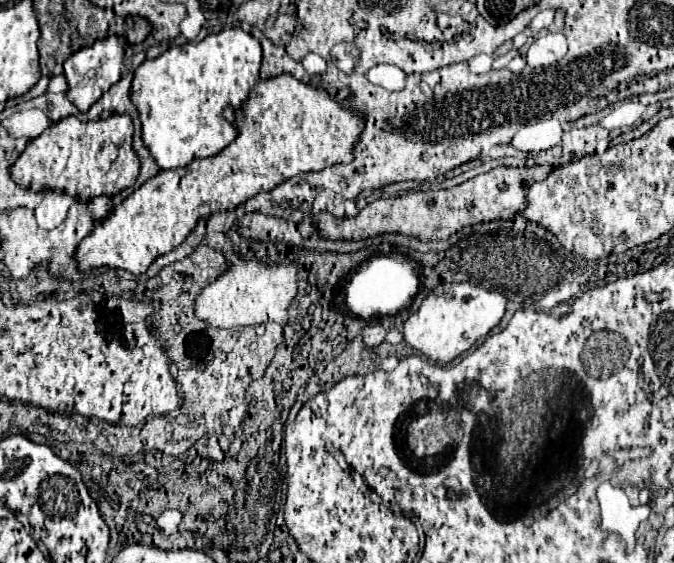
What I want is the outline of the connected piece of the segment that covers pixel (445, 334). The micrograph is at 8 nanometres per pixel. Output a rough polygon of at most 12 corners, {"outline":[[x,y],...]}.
{"outline":[[439,284],[403,338],[449,364],[501,322],[507,298]]}

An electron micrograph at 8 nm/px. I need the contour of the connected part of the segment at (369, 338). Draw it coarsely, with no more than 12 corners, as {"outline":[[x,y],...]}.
{"outline":[[377,322],[363,330],[363,342],[369,348],[385,340],[385,328]]}

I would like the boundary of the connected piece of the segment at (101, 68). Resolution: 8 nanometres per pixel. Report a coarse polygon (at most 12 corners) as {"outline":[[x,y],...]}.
{"outline":[[109,36],[63,64],[67,98],[87,112],[123,76],[123,46]]}

